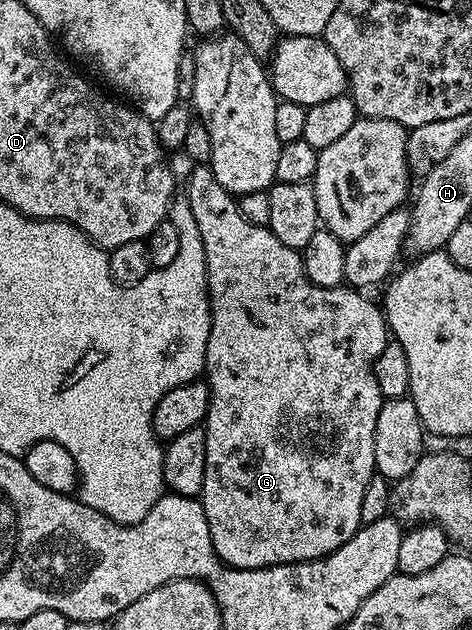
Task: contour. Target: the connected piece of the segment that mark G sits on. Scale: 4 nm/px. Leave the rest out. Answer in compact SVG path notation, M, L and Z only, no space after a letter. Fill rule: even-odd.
M208 166L191 167L190 177L186 180L186 192L184 198L192 206L192 215L196 218L196 226L200 226L200 239L204 242L204 254L206 255L206 289L210 295L210 333L208 334L208 346L206 347L206 367L204 369L205 383L210 385L210 405L206 411L206 419L204 427L206 430L206 457L204 458L204 482L202 483L202 491L200 499L202 501L202 509L204 510L204 518L208 518L208 530L212 534L212 546L216 550L219 560L223 564L229 564L232 568L267 568L268 566L276 566L277 564L299 564L300 562L308 562L309 560L320 560L323 556L328 556L336 551L340 546L344 546L344 542L348 542L348 538L355 536L362 527L362 519L360 518L360 501L364 499L364 490L368 490L368 482L374 477L374 459L376 458L376 446L374 445L374 435L376 434L376 418L380 414L380 406L383 402L383 394L380 386L376 382L376 374L374 367L376 366L376 358L380 358L380 350L384 350L384 346L388 342L388 329L386 326L386 318L381 307L378 308L369 300L369 295L363 294L361 291L355 290L349 286L339 286L336 288L321 288L312 283L306 277L306 271L302 265L302 257L299 249L289 248L284 246L284 242L280 242L280 238L276 238L276 234L272 234L269 227L253 224L248 222L248 218L244 218L244 214L240 214L238 209L238 200L231 196L228 190L224 190L224 186L220 186L220 182L216 182L216 174Z

